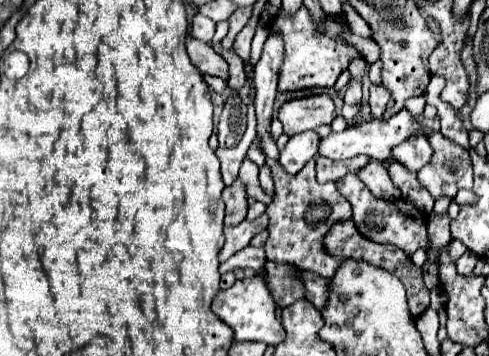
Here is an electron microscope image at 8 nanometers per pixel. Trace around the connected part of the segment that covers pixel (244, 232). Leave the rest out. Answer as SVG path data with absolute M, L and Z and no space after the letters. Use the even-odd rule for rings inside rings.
M262 213L258 219L254 221L242 221L240 225L236 227L224 227L224 237L226 237L226 243L220 251L220 261L226 261L228 257L232 257L236 251L244 249L250 239L258 233L262 233L264 229L268 229L268 215Z

